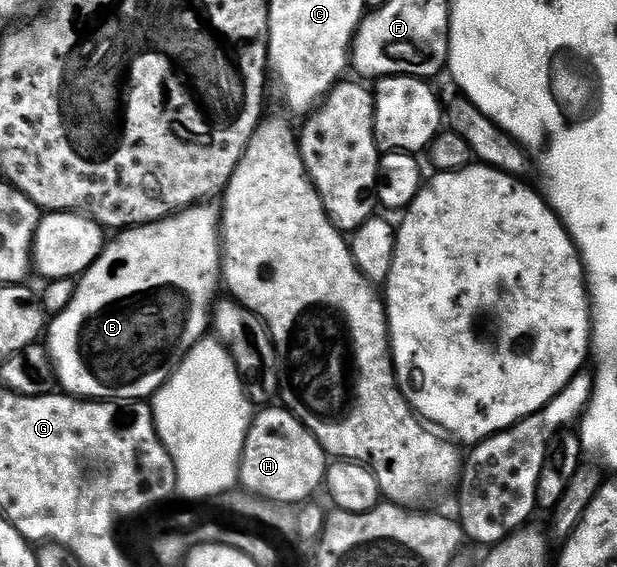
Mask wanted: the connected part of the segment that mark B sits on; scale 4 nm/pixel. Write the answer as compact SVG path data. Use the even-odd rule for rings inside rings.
M194 204L185 210L176 210L174 214L168 215L167 218L161 218L156 222L150 222L149 224L145 224L144 226L132 226L130 230L125 230L114 235L115 238L106 243L102 252L97 256L97 260L93 265L91 265L86 272L82 274L82 276L76 281L75 291L73 292L73 298L69 300L69 304L66 308L63 309L60 314L54 315L50 319L49 325L45 330L45 345L48 350L51 351L51 359L55 361L55 376L58 382L58 385L62 387L66 393L72 396L78 396L83 400L114 400L116 402L137 402L140 400L150 399L154 394L159 391L159 389L166 384L167 379L171 377L172 374L175 373L175 369L178 368L180 362L183 361L183 357L189 353L190 350L194 348L194 346L203 341L205 335L208 333L209 327L213 322L213 307L216 305L217 297L215 298L215 293L218 292L219 286L221 290L221 271L223 269L223 251L221 249L221 210L218 205L209 206L213 204ZM71 362L79 362L79 366L91 366L91 374L99 374L99 382L107 382L107 386L111 386L111 390L99 390L99 382L95 382L95 378L91 378L91 374L83 374L83 370L79 370L79 366L75 366L75 382L71 382Z

